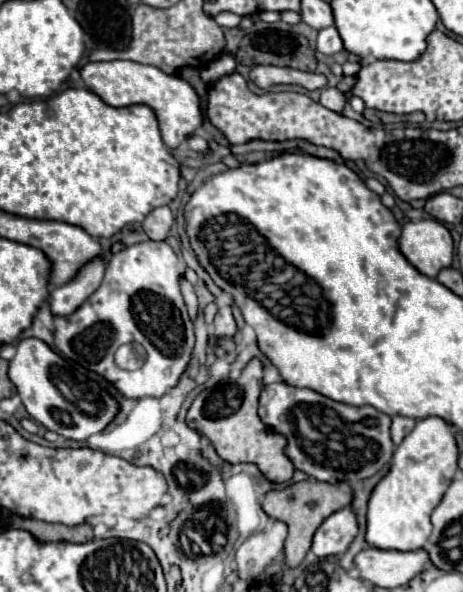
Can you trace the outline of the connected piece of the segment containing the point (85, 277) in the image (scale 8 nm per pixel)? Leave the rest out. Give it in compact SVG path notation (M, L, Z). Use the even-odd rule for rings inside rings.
M93 259L85 267L79 269L77 277L61 287L57 287L49 297L49 307L53 315L67 317L77 311L81 303L101 285L101 275L105 271L105 259Z

